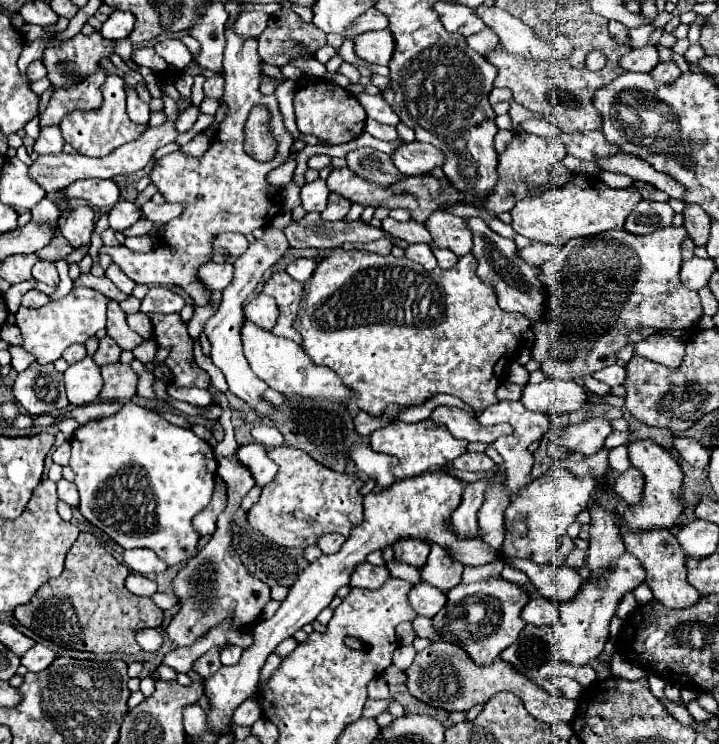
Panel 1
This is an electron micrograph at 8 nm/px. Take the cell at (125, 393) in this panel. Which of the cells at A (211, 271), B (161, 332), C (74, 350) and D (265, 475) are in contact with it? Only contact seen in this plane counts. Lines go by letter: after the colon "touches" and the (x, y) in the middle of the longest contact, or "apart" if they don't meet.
A: apart
B: apart
C: apart
D: apart

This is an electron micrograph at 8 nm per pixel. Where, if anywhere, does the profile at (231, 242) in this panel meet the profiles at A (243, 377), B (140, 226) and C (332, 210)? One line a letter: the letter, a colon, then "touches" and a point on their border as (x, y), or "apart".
A: touches (242, 253)
B: apart
C: apart

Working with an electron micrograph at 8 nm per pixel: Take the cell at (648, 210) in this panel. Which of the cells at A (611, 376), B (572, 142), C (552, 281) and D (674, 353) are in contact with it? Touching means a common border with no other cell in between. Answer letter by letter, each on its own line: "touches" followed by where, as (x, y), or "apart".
A: apart
B: apart
C: touches (646, 233)
D: apart

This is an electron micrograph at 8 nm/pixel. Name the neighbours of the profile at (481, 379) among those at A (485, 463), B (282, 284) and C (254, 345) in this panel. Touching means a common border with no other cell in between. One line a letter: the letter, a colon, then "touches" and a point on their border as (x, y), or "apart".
A: apart
B: touches (296, 316)
C: touches (329, 370)

